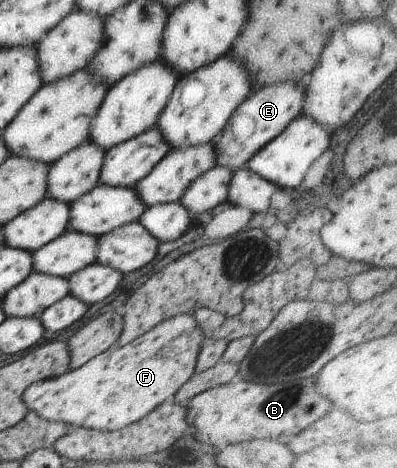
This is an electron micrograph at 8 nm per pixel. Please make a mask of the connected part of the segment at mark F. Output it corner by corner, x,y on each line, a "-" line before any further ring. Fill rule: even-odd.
177,315
169,321
159,323
157,327
153,327
151,331
137,337
125,347
115,345
74,371
69,370
61,376
29,385
23,393
22,401
28,410
49,422
62,422
74,428
101,429
101,432
107,432
107,429
124,429
125,425
139,421
147,413
152,413
165,399
173,397
179,387
194,375
203,339
203,331
194,317

